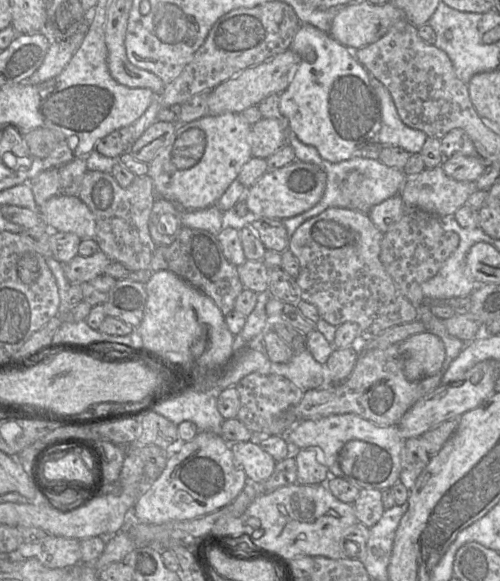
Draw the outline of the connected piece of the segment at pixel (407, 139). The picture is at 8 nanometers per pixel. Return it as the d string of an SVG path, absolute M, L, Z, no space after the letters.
M371 74L370 83L381 103L381 129L378 134L378 142L382 146L401 147L410 154L420 153L427 135L403 123L390 92Z

